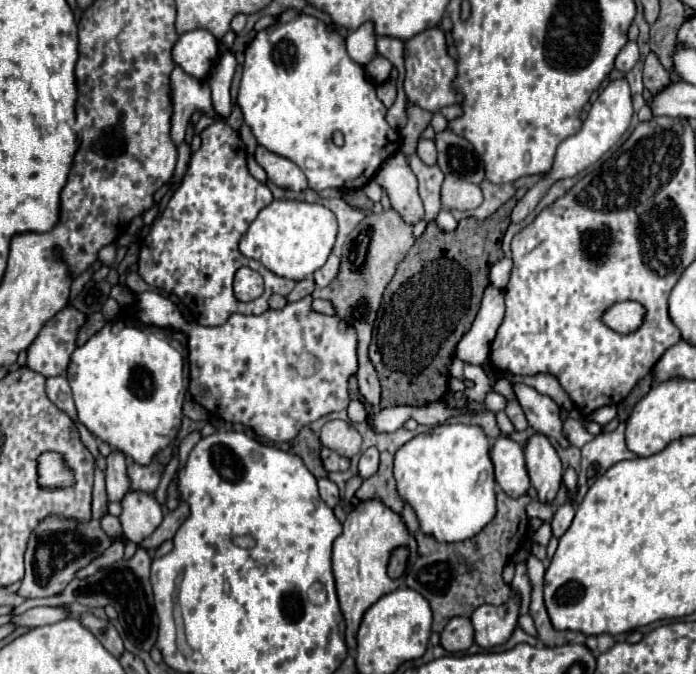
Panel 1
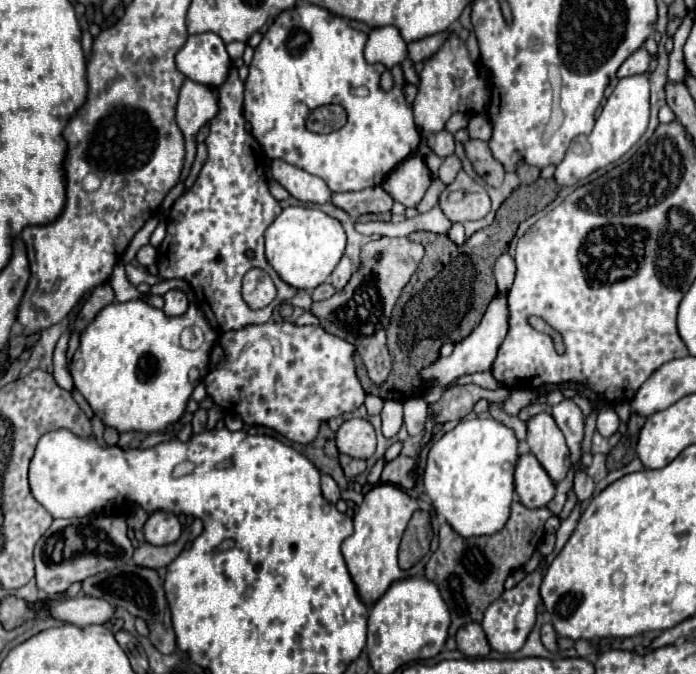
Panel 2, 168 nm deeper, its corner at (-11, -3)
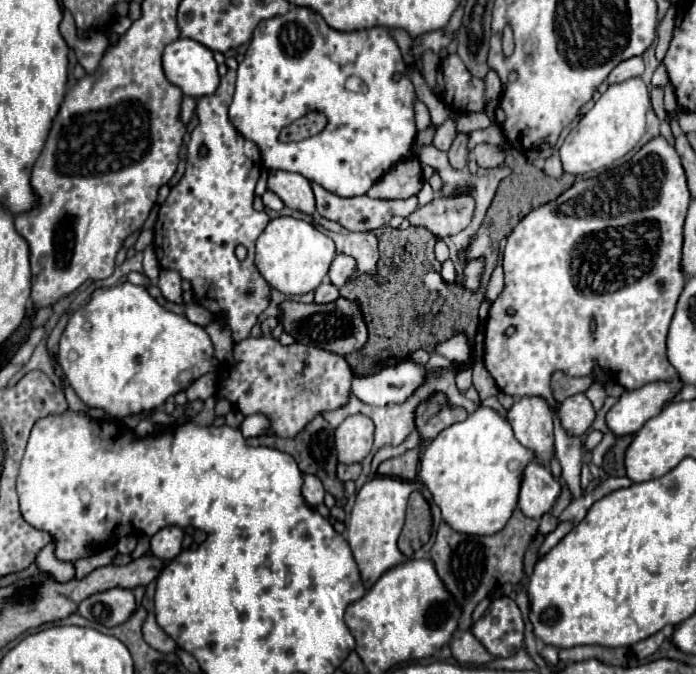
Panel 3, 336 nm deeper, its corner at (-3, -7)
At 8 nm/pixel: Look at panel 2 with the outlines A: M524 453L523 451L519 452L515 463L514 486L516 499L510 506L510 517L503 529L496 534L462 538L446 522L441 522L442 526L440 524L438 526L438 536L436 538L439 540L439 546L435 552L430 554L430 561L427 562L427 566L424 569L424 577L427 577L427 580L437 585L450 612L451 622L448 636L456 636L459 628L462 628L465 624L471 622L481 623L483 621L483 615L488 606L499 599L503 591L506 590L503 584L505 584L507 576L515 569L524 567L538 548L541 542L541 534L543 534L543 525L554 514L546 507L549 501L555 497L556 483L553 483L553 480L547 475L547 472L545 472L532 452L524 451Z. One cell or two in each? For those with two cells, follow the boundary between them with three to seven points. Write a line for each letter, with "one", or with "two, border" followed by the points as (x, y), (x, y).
A: two, border (515, 499), (527, 507), (545, 507)

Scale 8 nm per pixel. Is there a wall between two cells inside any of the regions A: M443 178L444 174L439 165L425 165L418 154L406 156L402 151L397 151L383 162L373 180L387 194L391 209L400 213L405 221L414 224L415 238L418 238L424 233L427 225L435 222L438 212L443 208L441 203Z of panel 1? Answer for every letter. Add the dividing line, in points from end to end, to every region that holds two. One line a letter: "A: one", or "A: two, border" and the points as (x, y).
A: two, border (407, 156), (408, 163), (417, 180), (418, 196), (423, 206), (421, 216), (414, 224)

